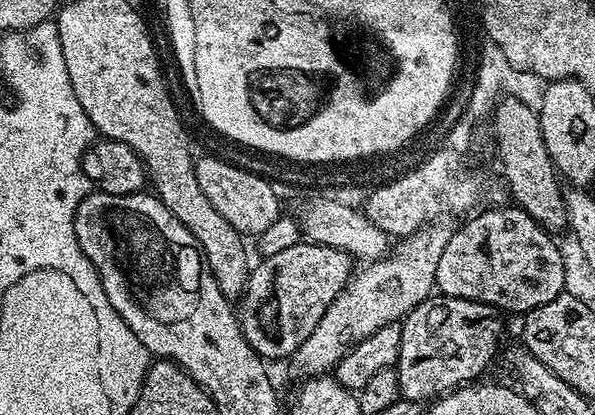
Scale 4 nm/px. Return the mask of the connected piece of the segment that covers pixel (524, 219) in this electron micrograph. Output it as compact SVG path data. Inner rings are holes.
M508 205L502 210L474 213L466 226L450 233L447 248L443 248L437 265L436 289L440 293L486 302L501 312L528 312L562 294L564 272L558 243L526 210Z

